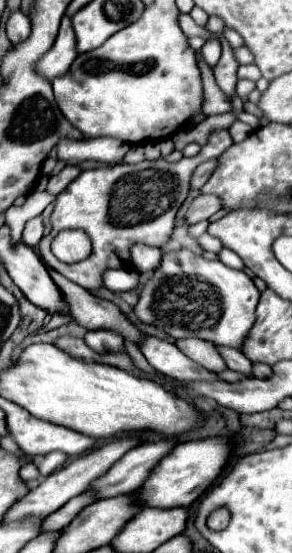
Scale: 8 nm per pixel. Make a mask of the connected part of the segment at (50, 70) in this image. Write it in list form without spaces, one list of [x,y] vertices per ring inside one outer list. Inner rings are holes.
[[[65,16],[53,46],[39,58],[39,64],[35,64],[35,72],[47,80],[59,78],[63,74],[67,74],[67,70],[75,58],[77,58],[75,34],[71,28],[71,18]]]

